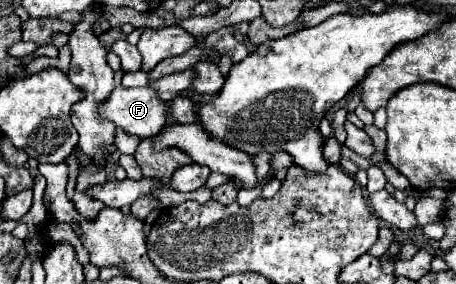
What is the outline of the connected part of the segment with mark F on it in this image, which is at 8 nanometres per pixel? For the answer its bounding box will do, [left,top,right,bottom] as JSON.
[99,86,167,138]

